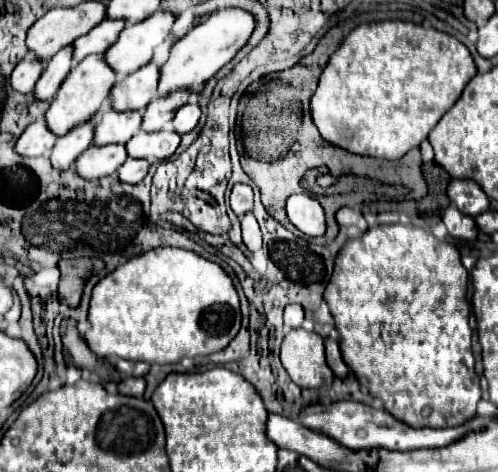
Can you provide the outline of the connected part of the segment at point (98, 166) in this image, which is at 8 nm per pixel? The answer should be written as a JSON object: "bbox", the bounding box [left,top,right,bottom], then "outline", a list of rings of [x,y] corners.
{"bbox":[76,143,128,179],"outline":[[[92,143],[76,159],[76,173],[84,179],[100,179],[100,177],[116,173],[126,159],[128,159],[126,145],[120,145],[120,143],[96,145],[96,143]]]}

